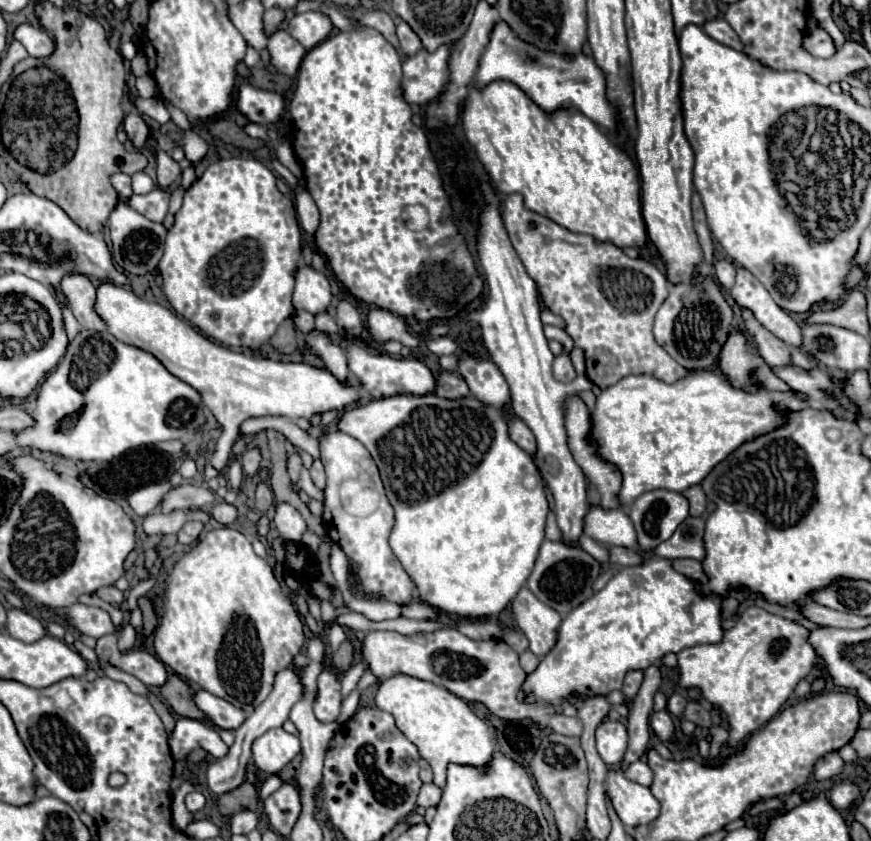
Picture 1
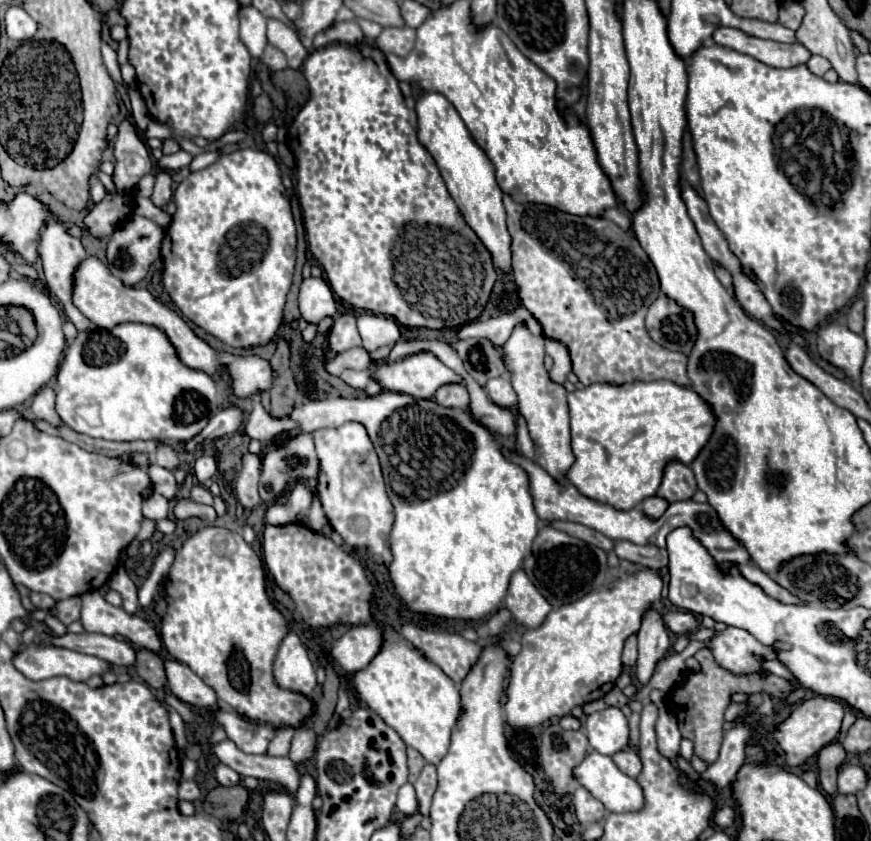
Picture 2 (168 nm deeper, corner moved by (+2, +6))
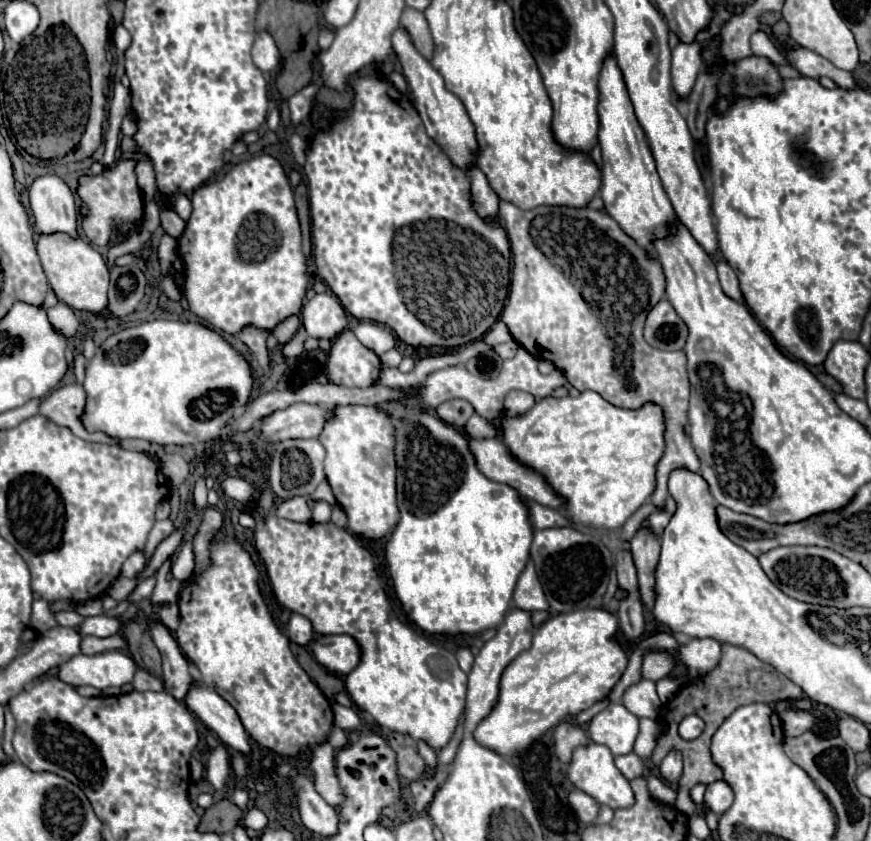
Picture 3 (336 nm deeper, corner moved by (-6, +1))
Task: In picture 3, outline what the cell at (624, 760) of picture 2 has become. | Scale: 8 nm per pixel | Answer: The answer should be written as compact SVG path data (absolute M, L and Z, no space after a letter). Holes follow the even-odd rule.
M634 752L618 756L616 758L616 766L628 780L634 780L634 778L642 776L642 772L644 772L644 760L640 756L636 756Z

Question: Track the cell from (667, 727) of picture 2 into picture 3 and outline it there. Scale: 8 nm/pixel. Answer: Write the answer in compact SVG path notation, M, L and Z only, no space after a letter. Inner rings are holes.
M670 750L668 756L660 764L660 772L662 772L664 780L676 782L680 778L680 772L682 772L682 754L678 750Z

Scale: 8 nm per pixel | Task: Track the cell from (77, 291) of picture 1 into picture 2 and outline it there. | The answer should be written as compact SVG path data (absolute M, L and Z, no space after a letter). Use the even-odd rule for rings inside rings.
M52 221L52 223L46 223L44 231L40 233L40 259L42 259L42 265L44 265L44 277L46 277L46 283L50 287L50 293L64 305L64 313L66 317L74 323L74 327L78 331L84 331L88 327L92 327L90 319L86 319L74 305L72 305L72 275L74 275L74 269L76 265L86 257L88 253L84 251L80 239L68 235L68 231L64 231L64 225L58 223L58 221Z

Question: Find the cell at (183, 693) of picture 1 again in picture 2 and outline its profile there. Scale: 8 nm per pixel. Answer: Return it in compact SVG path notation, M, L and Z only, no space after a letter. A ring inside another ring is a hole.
M138 649L136 651L136 673L146 681L152 689L160 689L166 683L166 673L164 673L164 663L158 655L154 655L148 649Z

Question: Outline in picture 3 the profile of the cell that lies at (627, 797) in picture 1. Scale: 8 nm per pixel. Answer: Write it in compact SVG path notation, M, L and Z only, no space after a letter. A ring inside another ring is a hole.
M590 742L586 748L576 748L576 752L572 754L572 762L568 766L568 779L570 782L590 794L592 798L596 798L600 804L606 804L610 806L612 810L618 810L618 808L630 808L634 804L634 792L630 788L630 782L624 778L624 774L616 768L614 764L614 756L612 752L602 746L602 744L594 744Z

